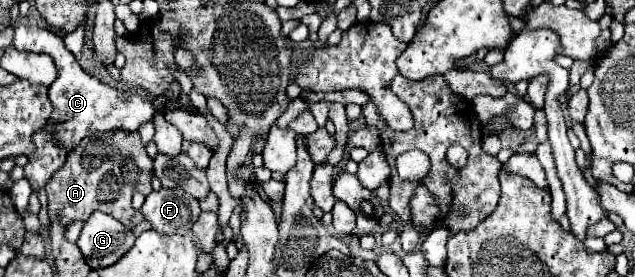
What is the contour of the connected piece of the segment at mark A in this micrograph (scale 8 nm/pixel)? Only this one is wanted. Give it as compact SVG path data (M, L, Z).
M114 130L114 134L92 134L86 136L66 158L66 164L54 172L54 178L46 184L48 194L48 216L60 216L66 226L72 220L88 220L94 210L114 216L124 226L134 228L144 220L140 210L132 208L132 194L142 192L148 196L152 192L152 158L148 156L140 134L126 134L124 130Z

